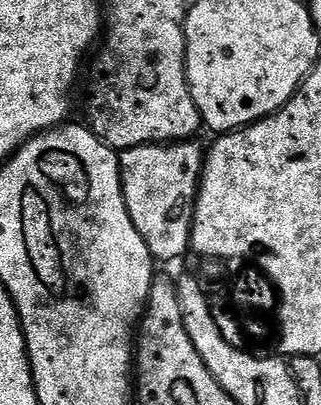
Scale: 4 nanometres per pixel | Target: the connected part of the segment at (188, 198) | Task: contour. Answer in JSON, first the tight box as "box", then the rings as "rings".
{"box":[119,141,205,260],"rings":[[[199,141],[181,143],[150,143],[144,147],[131,147],[119,157],[119,172],[123,182],[125,205],[129,209],[129,217],[133,217],[133,225],[141,233],[145,245],[149,245],[152,260],[182,260],[191,243],[191,226],[195,216],[195,199],[199,196],[199,179],[203,175],[205,147]]]}

